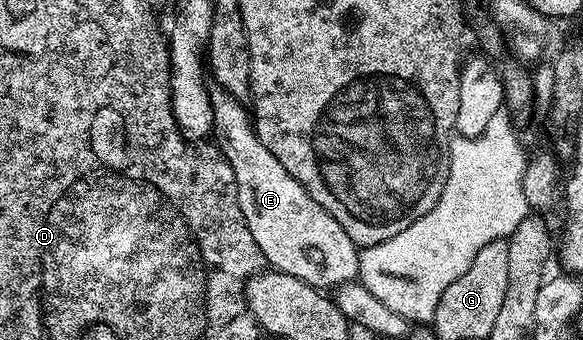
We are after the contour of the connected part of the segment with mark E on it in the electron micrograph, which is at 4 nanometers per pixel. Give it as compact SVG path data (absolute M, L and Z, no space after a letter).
M210 87L209 97L215 114L213 136L222 156L231 166L237 183L239 206L255 238L255 246L274 272L291 274L318 290L335 290L348 280L358 279L357 245L347 238L347 230L303 190L303 186L279 163L279 158L263 146L250 109L227 90Z

